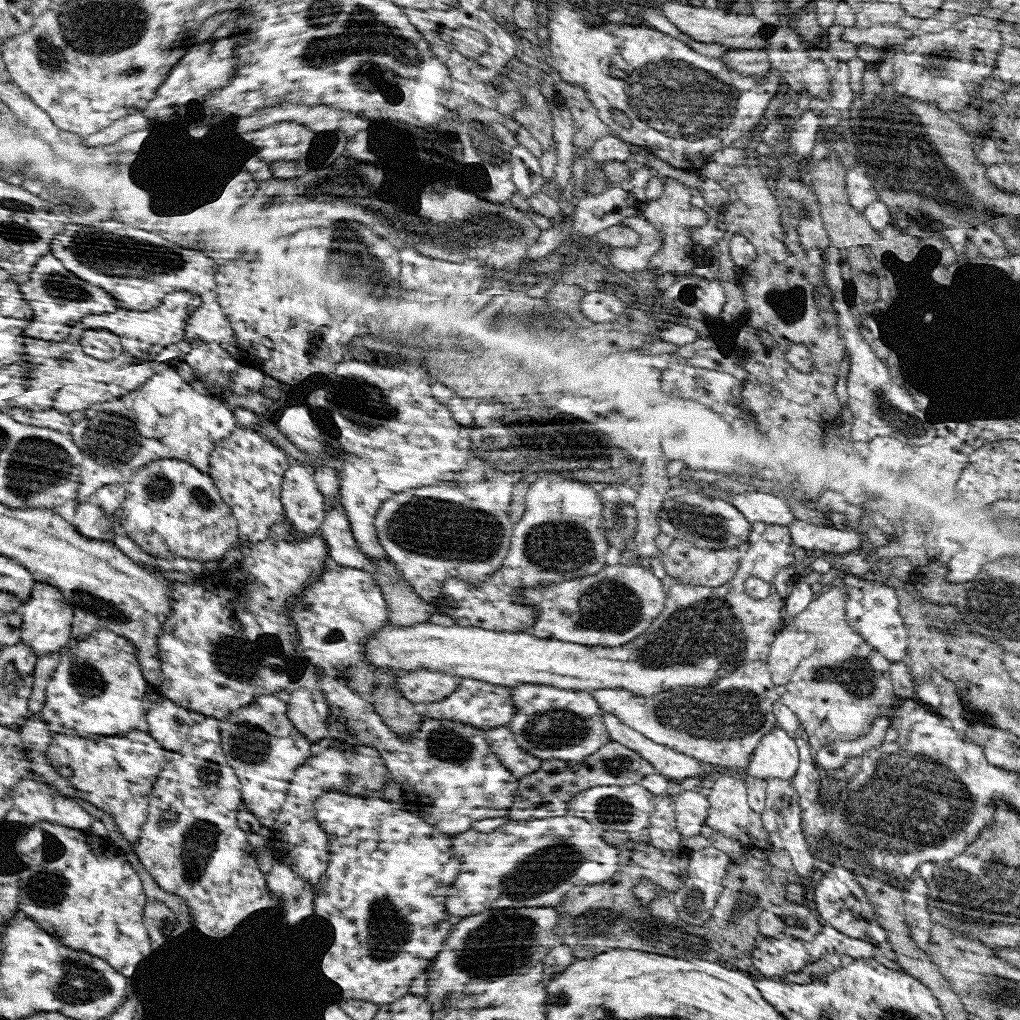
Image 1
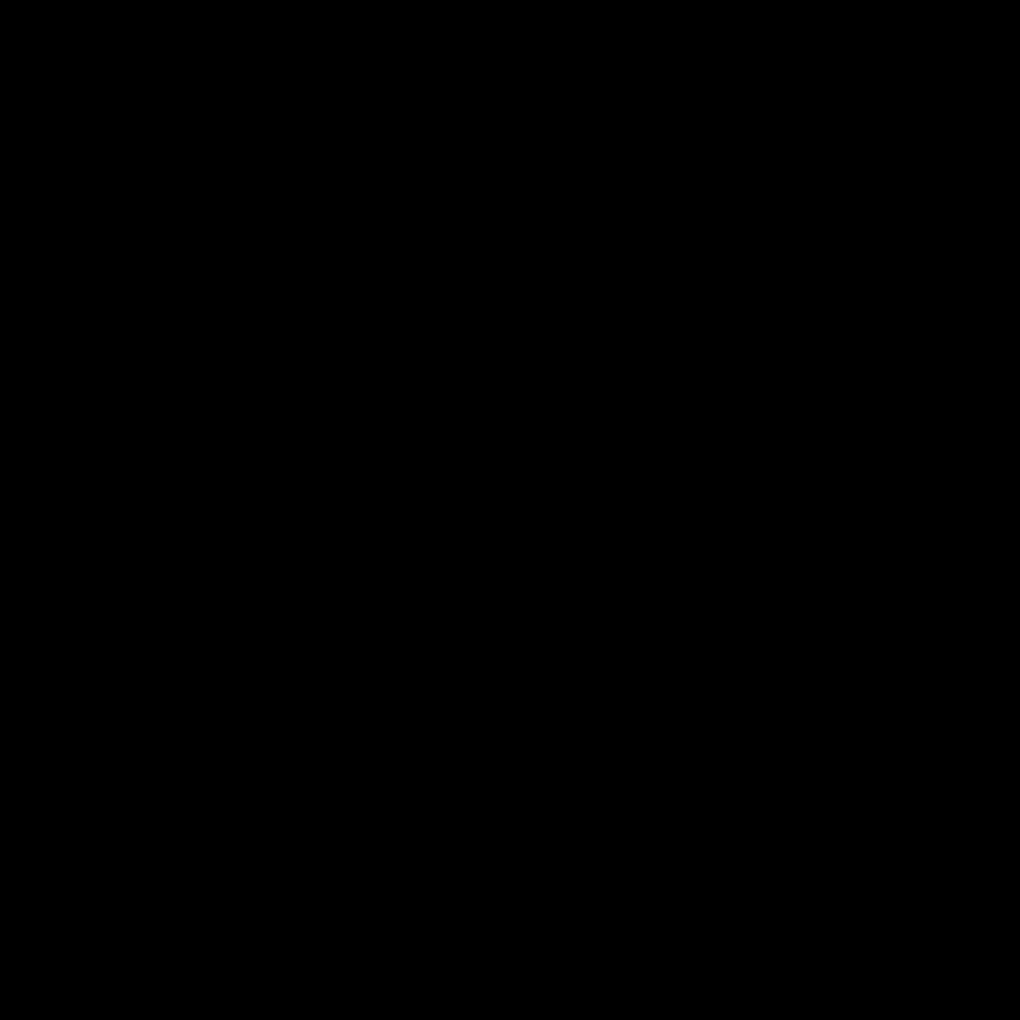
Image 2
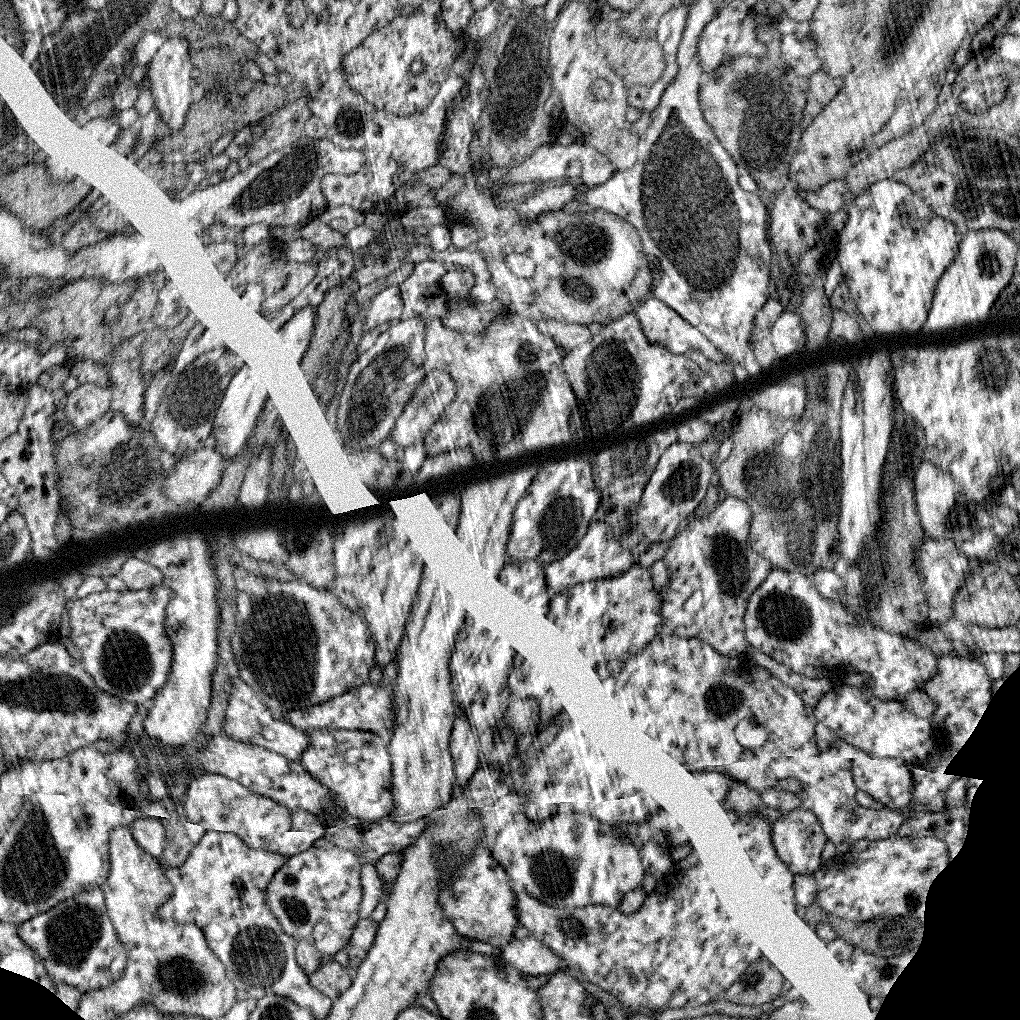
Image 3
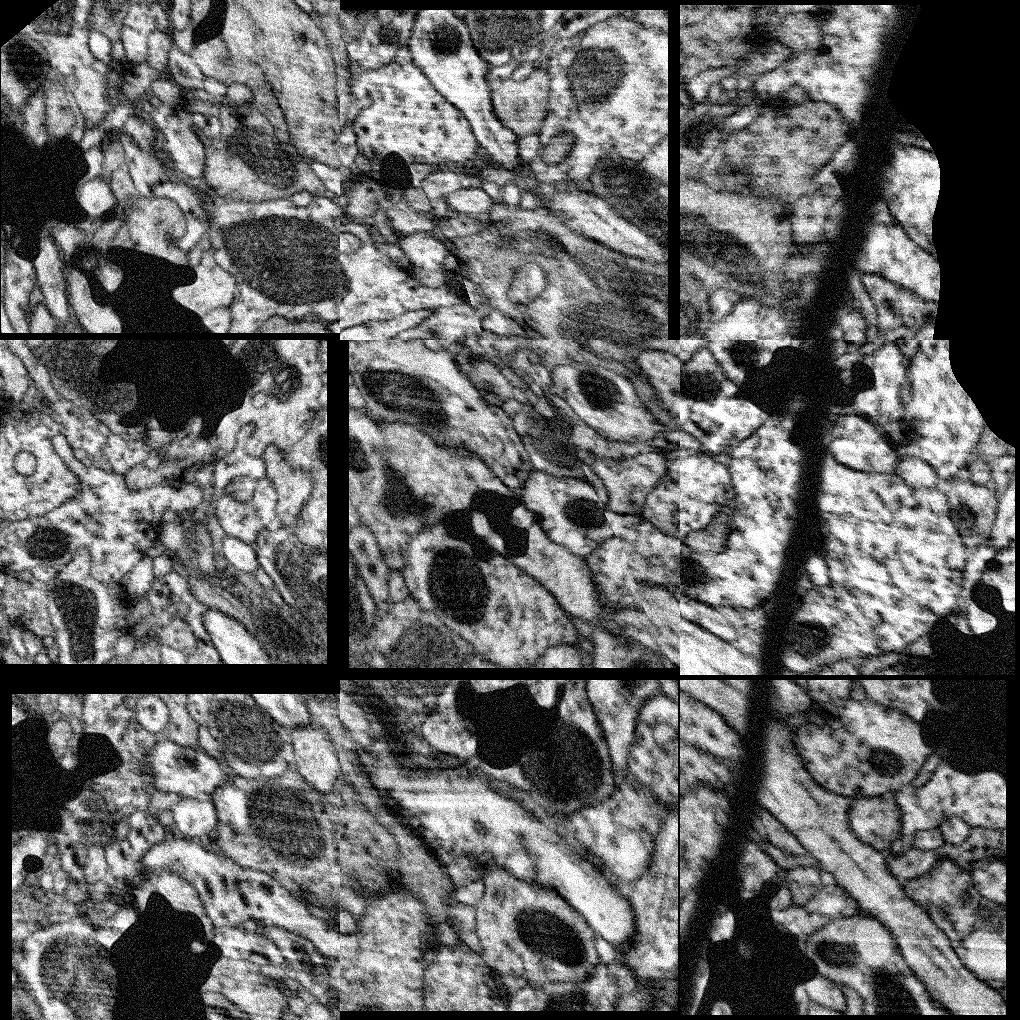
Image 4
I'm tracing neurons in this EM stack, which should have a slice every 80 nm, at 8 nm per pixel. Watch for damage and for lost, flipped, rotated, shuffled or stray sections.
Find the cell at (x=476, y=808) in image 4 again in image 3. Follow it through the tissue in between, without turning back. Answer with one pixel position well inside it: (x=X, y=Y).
(x=176, y=550)

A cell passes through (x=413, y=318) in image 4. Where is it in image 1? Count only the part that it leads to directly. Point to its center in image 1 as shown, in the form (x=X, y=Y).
(x=774, y=754)

